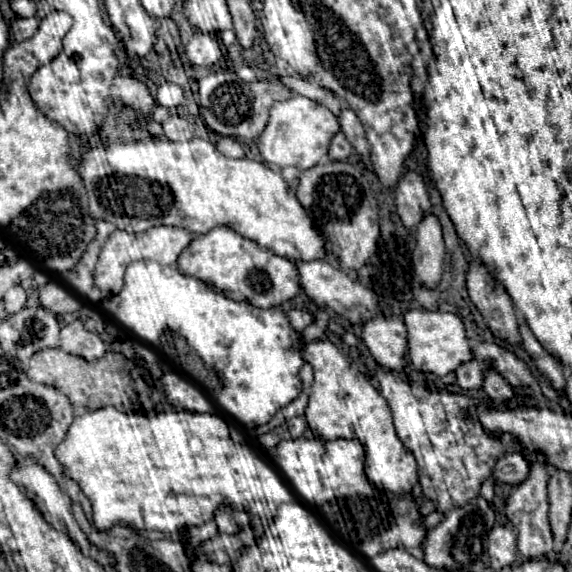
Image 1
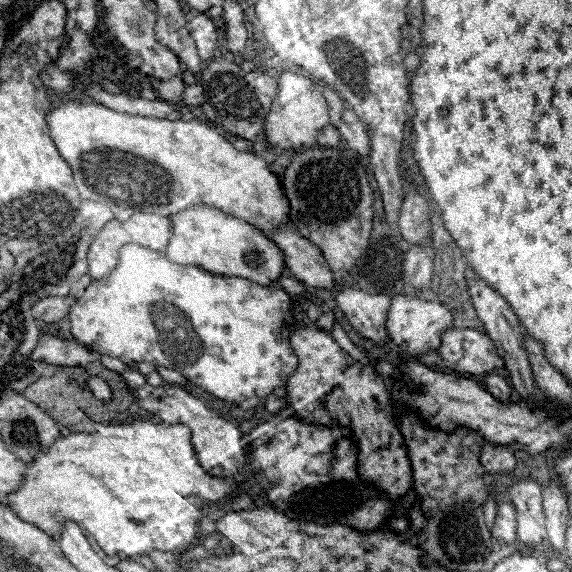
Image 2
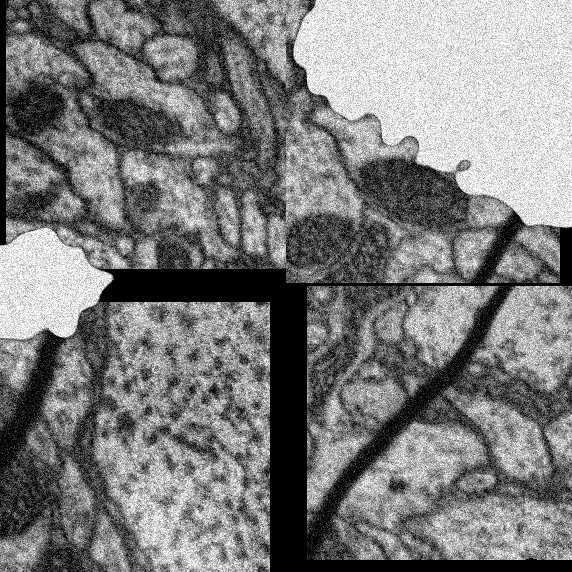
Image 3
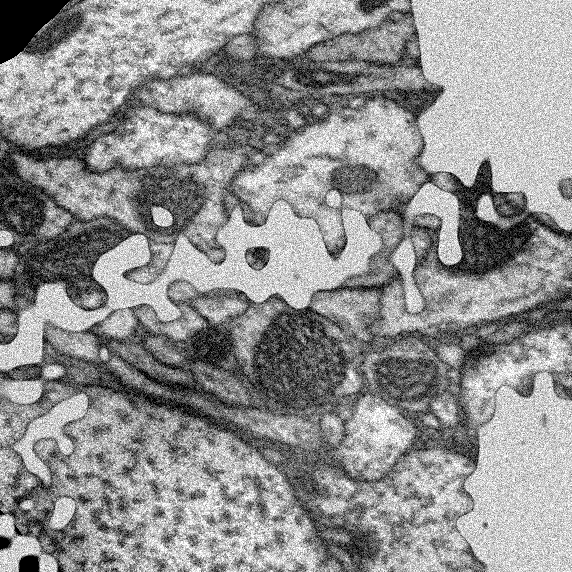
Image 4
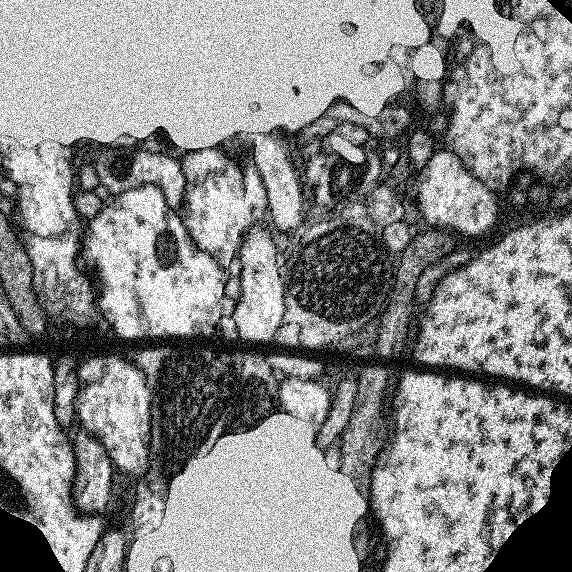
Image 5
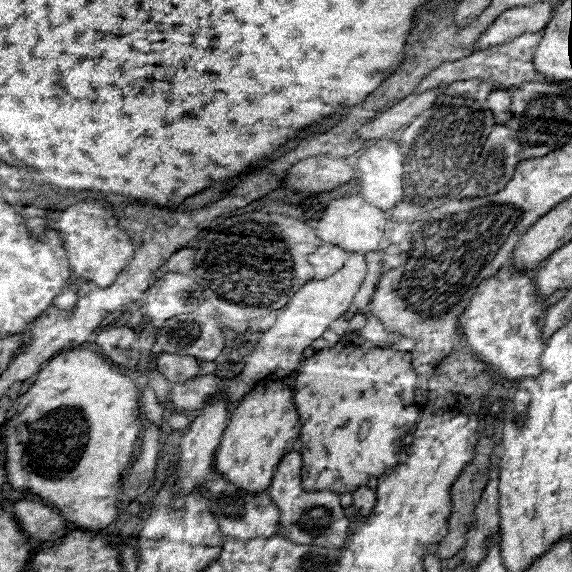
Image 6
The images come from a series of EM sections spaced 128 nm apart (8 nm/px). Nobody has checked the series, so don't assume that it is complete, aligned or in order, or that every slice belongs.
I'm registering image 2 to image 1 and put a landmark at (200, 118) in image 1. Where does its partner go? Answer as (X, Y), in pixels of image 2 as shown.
(196, 101)

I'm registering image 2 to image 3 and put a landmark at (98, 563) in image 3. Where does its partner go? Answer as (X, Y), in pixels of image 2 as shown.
(410, 265)

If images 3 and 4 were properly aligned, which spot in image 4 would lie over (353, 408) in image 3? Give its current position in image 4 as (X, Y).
(403, 23)

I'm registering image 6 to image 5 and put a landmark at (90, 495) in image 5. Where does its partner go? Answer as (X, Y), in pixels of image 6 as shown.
(568, 254)

